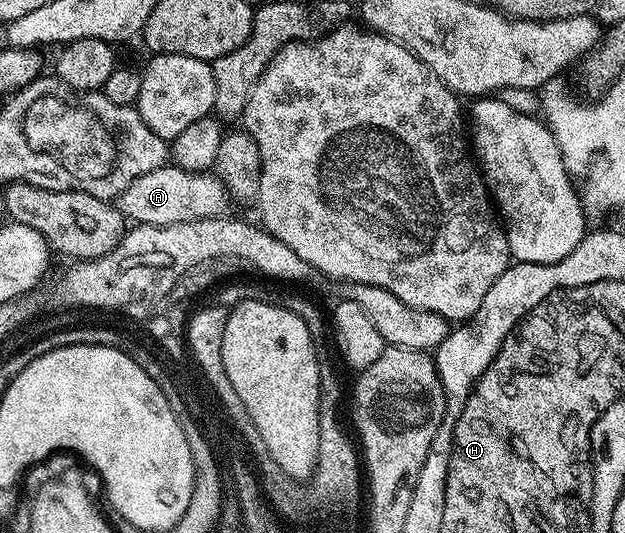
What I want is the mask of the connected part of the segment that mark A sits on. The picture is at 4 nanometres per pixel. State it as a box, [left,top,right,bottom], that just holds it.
[116,165,232,227]

